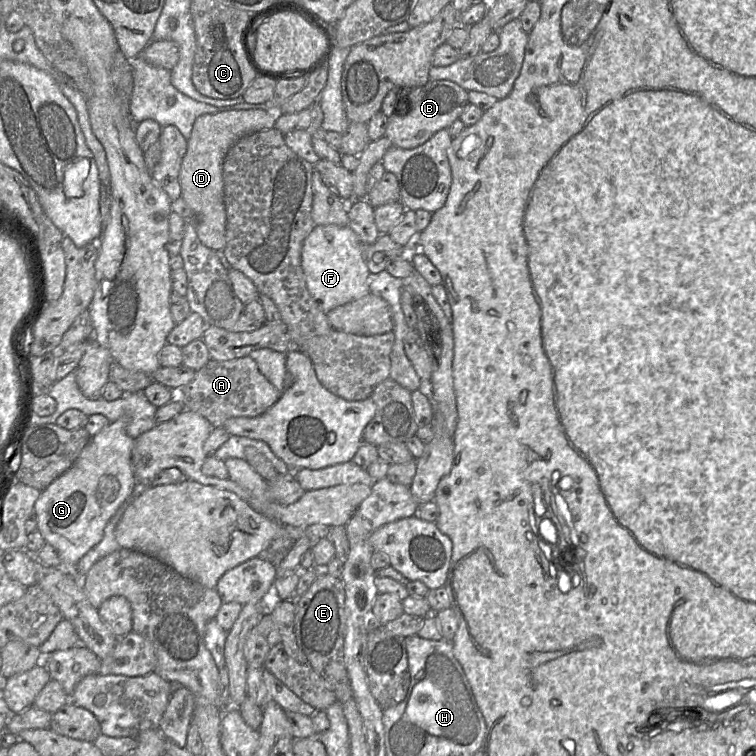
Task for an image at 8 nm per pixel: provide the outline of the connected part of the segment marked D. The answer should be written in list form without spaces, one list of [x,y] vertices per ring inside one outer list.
[[[269,108],[268,111],[231,110],[204,114],[194,121],[191,136],[187,140],[187,150],[181,163],[179,183],[181,198],[197,216],[197,236],[206,247],[222,252],[226,245],[222,166],[227,152],[241,137],[273,128],[281,114],[279,108]]]

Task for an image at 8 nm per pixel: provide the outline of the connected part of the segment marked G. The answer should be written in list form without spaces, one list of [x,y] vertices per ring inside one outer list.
[[[122,416],[92,436],[73,466],[42,490],[34,504],[37,530],[42,534],[45,542],[58,551],[61,565],[57,568],[62,568],[70,576],[76,576],[79,560],[101,541],[108,521],[128,500],[137,483],[131,463],[134,439],[126,433],[126,427],[129,423],[130,418]]]

